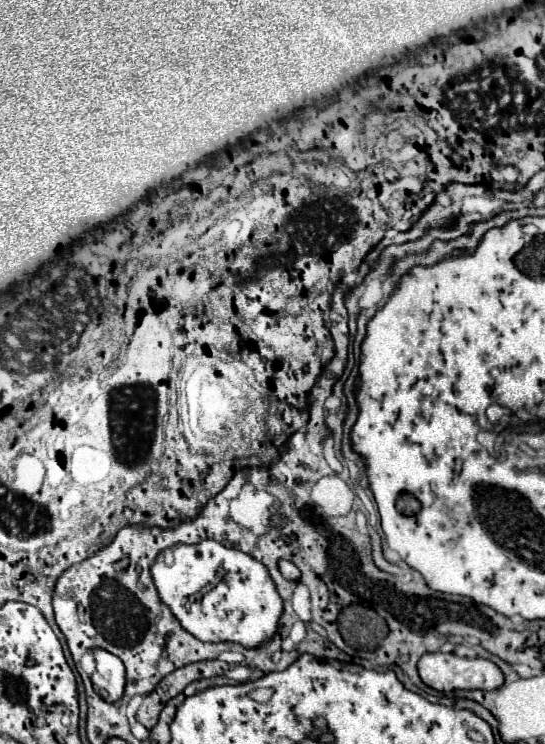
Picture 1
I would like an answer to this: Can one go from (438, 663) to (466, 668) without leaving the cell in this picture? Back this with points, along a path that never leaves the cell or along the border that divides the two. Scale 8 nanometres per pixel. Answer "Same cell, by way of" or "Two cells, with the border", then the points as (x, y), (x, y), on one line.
Same cell, by way of (449, 668)

